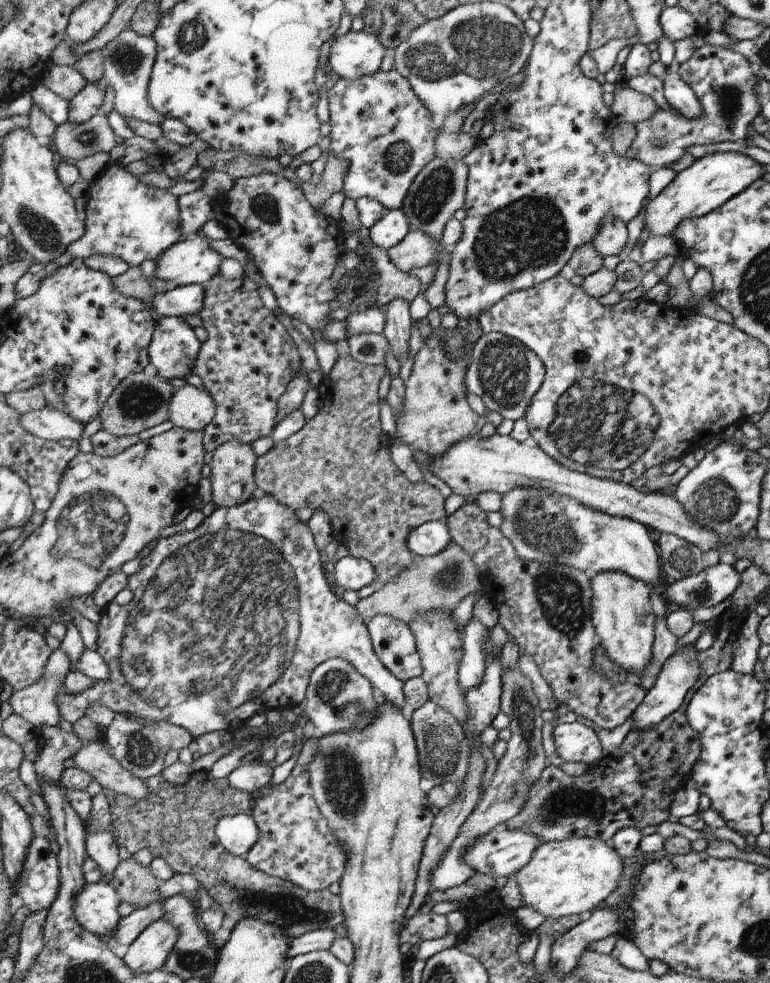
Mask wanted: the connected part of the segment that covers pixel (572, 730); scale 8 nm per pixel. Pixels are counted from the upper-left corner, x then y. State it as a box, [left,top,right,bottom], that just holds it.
[553,721,602,767]

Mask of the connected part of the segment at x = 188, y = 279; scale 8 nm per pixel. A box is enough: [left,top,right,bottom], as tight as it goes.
[153,234,223,287]

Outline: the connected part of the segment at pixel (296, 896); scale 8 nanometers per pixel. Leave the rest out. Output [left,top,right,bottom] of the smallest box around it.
[110,770,345,950]

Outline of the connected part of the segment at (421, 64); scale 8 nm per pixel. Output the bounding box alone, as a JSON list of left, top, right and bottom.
[394,1,533,116]

